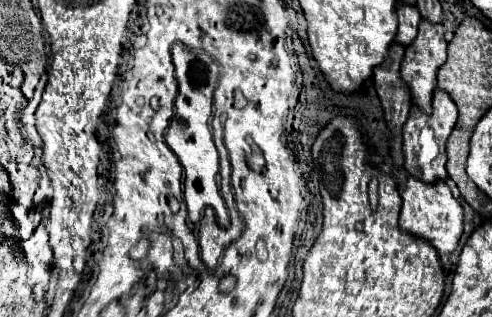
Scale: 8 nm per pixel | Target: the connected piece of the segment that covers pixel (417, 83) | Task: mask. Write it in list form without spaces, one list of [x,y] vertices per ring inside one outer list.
[[[419,22],[417,38],[407,46],[401,64],[401,76],[411,88],[413,100],[421,110],[431,112],[431,94],[437,84],[437,70],[447,60],[447,42],[443,24]]]

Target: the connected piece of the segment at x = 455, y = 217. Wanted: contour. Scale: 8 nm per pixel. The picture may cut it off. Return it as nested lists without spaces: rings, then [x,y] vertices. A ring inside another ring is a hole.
[[[409,176],[405,190],[401,192],[403,204],[401,204],[401,218],[399,224],[403,230],[409,230],[411,234],[417,234],[431,242],[439,254],[453,252],[459,244],[459,238],[463,234],[463,206],[453,196],[451,186],[447,180],[439,180],[439,184],[425,184],[417,180],[415,176]]]

